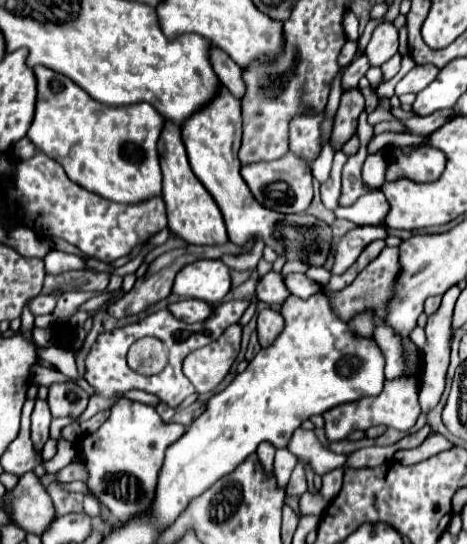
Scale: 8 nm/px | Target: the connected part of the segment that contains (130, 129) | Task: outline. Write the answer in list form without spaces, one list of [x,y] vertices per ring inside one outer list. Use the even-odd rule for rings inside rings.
[[[35,67],[37,109],[27,137],[39,151],[63,165],[71,181],[115,203],[141,203],[161,197],[161,163],[157,141],[165,125],[149,103],[107,107],[91,99],[69,77]]]

